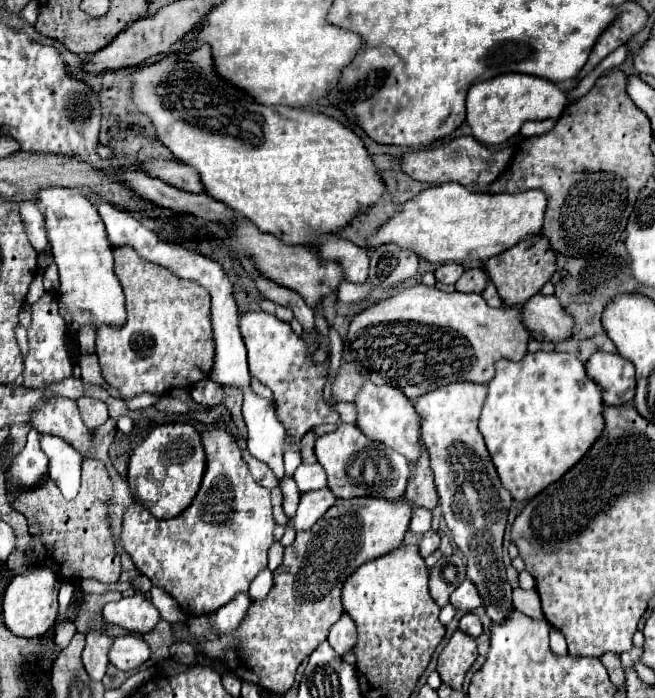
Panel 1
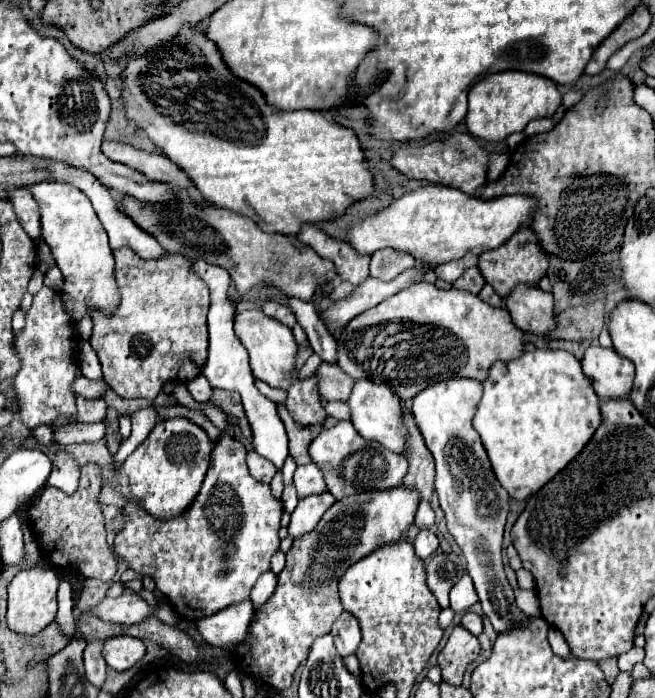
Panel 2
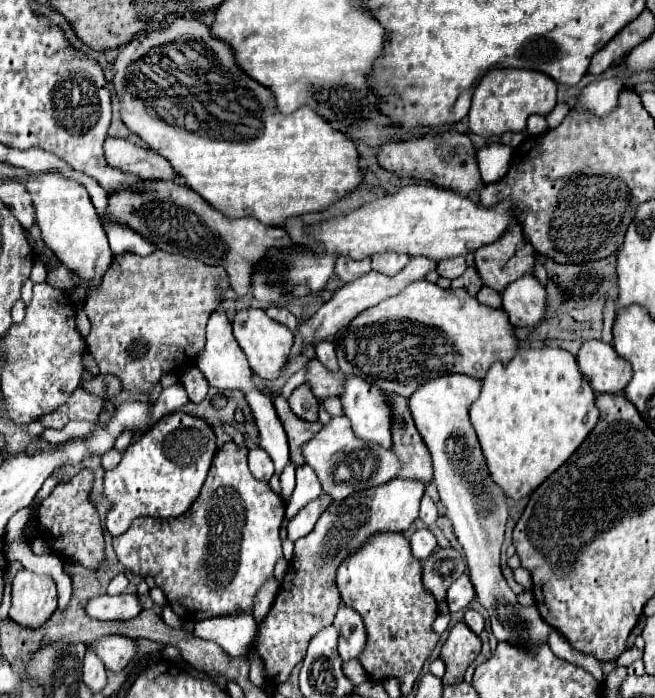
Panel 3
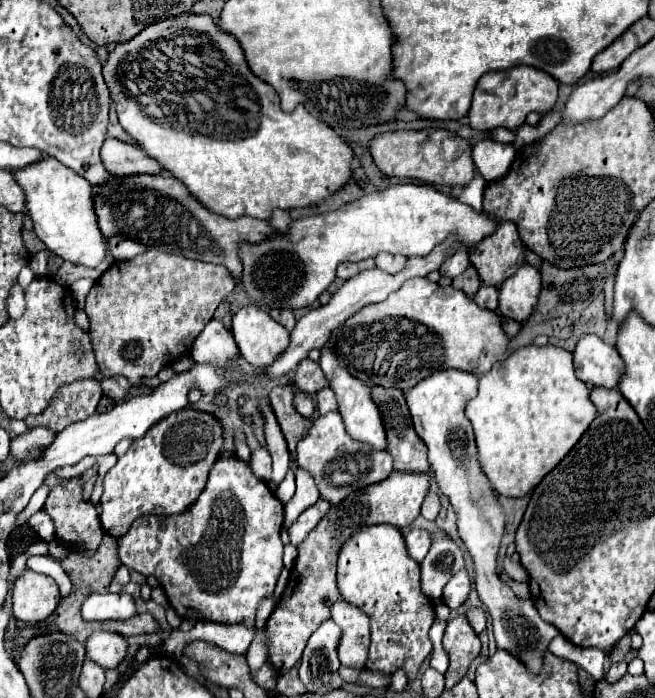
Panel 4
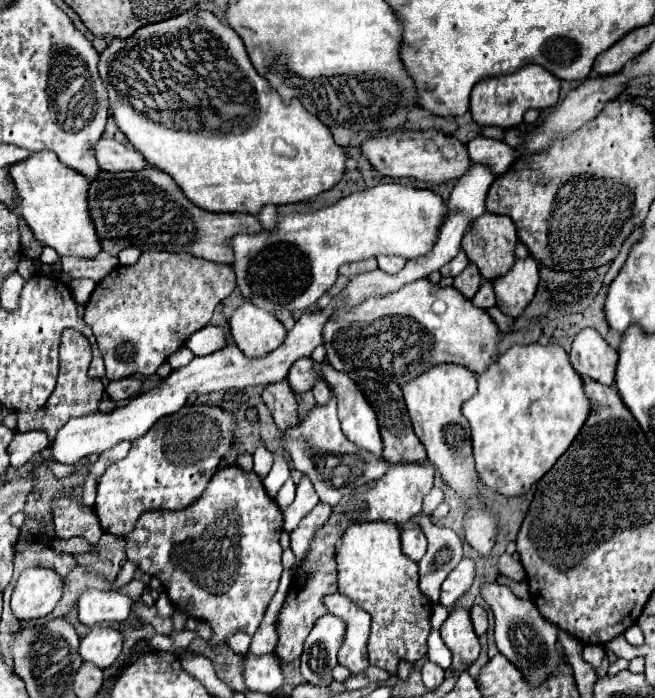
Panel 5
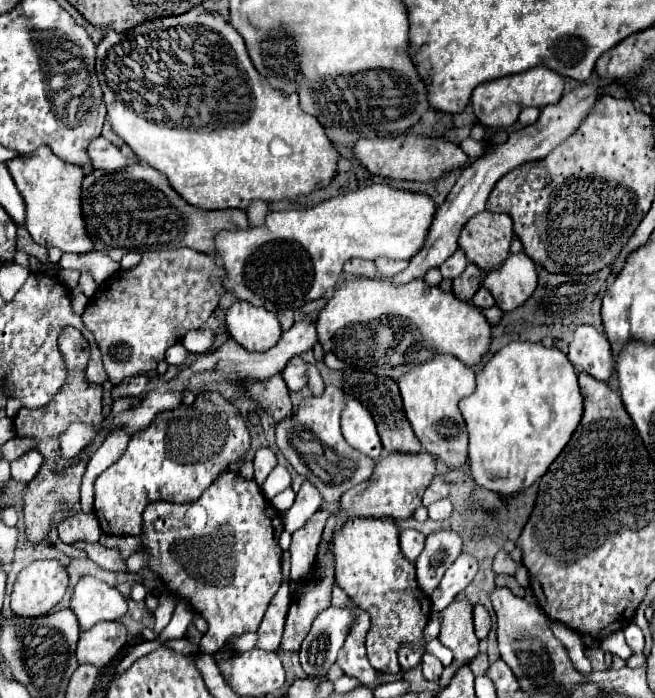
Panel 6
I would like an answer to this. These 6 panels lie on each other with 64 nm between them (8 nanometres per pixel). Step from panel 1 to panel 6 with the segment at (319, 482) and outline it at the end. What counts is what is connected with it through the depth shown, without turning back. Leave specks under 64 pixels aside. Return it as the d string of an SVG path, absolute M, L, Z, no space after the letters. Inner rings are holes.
M304 482L300 492L296 494L296 502L292 504L290 510L286 510L284 516L284 530L288 530L290 534L300 530L316 510L320 510L322 504L322 494L316 486L312 486L310 482Z

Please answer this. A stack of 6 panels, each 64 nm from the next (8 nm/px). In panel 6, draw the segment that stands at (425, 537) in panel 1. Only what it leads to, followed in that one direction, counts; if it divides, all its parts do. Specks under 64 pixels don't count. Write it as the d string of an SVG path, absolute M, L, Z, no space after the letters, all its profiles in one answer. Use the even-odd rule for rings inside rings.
M402 530L400 532L400 550L402 550L402 554L410 562L414 562L418 558L418 554L422 552L422 548L424 548L424 540L426 540L424 534L420 534L416 530Z

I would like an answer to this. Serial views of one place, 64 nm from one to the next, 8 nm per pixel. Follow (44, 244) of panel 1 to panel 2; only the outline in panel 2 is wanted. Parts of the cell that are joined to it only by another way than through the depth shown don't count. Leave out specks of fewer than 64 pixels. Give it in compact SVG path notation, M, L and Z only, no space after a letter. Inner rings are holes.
M12 188L8 190L8 200L12 202L16 218L20 220L28 236L32 240L40 240L40 212L32 194L26 188Z

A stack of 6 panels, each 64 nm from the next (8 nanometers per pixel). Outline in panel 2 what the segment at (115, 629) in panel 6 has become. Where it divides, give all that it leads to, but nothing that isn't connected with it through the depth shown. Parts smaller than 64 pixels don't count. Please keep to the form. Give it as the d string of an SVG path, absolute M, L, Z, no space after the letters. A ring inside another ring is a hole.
M114 636L104 640L102 656L116 672L132 668L144 656L144 644L132 636Z

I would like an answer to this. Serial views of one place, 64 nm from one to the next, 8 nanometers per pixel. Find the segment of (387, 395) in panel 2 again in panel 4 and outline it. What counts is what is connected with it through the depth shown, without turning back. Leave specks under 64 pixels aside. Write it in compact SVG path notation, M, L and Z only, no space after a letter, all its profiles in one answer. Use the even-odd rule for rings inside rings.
M322 348L322 356L320 356L320 366L322 372L326 374L328 386L334 390L336 400L338 400L338 412L344 420L346 432L354 438L360 440L368 446L372 446L374 450L384 450L386 448L386 436L384 436L384 424L382 424L382 416L376 408L376 404L372 404L372 398L368 396L368 386L362 384L358 378L354 378L352 374L348 374L344 368L340 368L336 364L336 358L332 356L332 352L328 352L328 348Z

